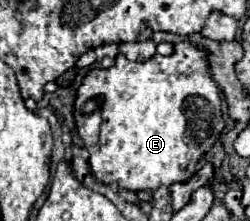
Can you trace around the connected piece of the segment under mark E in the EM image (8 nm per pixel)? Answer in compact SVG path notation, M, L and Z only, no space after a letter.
M190 42L174 46L172 56L154 54L146 62L130 62L118 54L116 64L108 70L92 70L78 88L74 118L78 134L90 152L92 174L104 182L118 182L120 188L158 190L160 186L172 186L174 182L186 182L196 172L196 162L214 146L218 140L224 120L220 108L220 90L212 80L204 52Z

